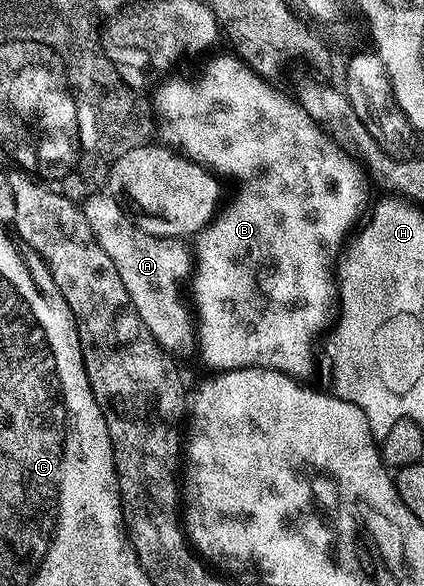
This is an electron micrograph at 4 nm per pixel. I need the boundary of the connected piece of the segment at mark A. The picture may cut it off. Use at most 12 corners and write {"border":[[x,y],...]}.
{"border":[[120,199],[83,202],[147,330],[170,354],[195,344],[181,301],[188,243],[147,234]]}

